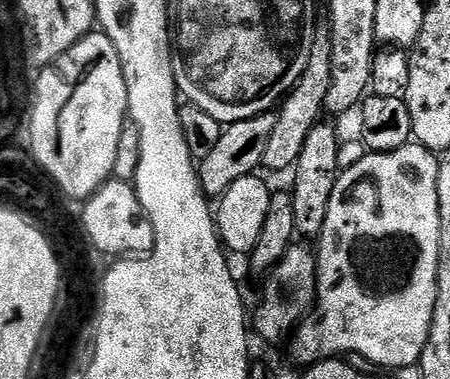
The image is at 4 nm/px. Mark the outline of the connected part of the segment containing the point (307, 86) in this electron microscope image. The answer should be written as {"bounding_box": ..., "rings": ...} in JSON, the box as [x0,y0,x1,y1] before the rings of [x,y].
{"bounding_box":[264,33,333,171],"rings":[[[319,33],[313,38],[311,61],[307,61],[307,69],[303,73],[303,77],[285,97],[276,112],[275,129],[271,133],[271,141],[267,145],[265,154],[264,166],[266,168],[270,167],[273,171],[285,171],[289,167],[290,170],[303,153],[303,145],[307,141],[311,129],[317,126],[322,118],[321,111],[326,110],[325,102],[332,85],[332,45],[333,36],[329,33]]]}

